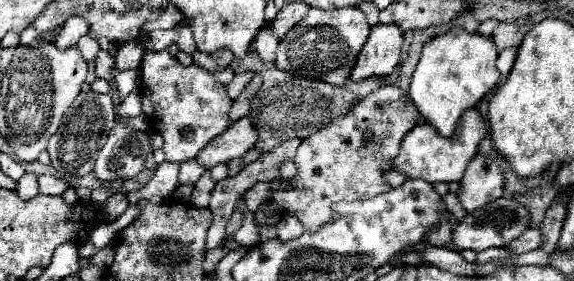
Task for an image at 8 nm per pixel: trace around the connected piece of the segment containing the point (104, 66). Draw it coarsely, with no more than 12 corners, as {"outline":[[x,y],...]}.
{"outline":[[100,49],[96,53],[96,75],[114,83],[110,69],[114,59]]}

